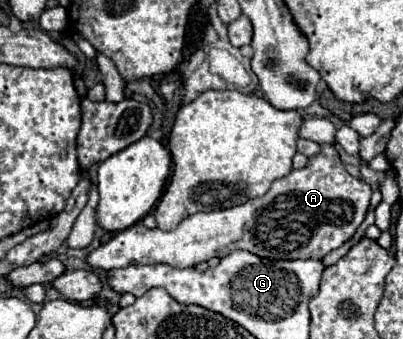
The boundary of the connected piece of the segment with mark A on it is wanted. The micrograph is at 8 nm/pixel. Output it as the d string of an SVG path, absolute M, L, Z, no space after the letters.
M324 143L320 145L320 153L310 157L304 169L294 169L286 177L276 179L266 195L230 209L194 213L174 231L146 229L142 223L136 223L92 251L88 263L104 271L132 263L164 263L186 269L212 257L226 257L236 249L246 249L268 259L322 259L354 235L368 213L370 197L372 187L344 169L334 143Z

